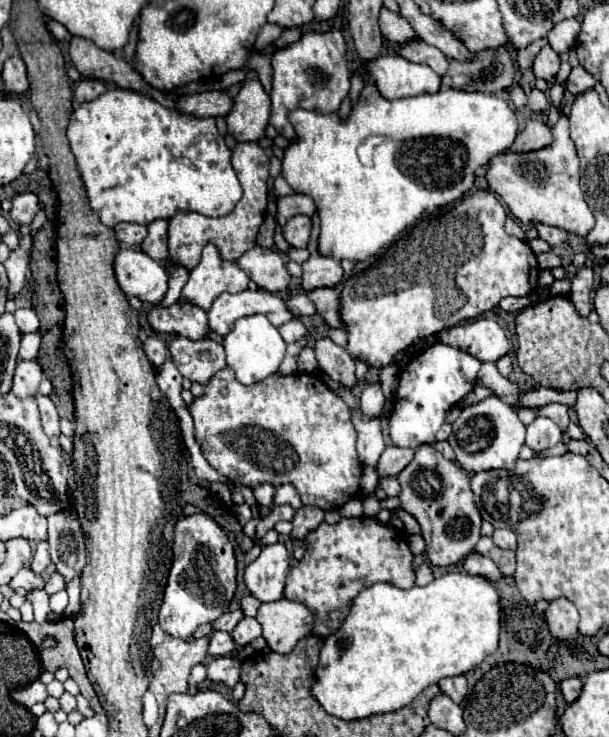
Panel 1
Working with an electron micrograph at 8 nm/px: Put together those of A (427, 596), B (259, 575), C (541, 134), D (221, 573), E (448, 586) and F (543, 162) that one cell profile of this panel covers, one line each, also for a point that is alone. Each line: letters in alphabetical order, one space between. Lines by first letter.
A E
B
C
D
F

